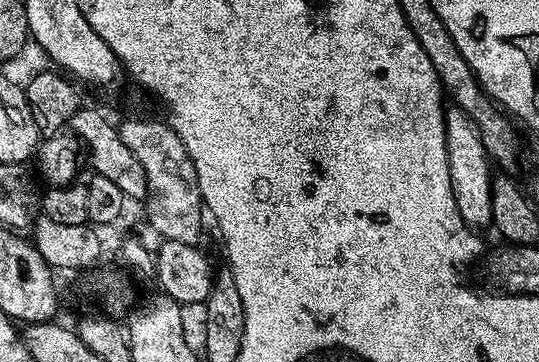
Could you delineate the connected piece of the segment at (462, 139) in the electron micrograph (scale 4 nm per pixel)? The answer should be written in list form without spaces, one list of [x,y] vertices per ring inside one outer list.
[[[454,103],[449,104],[444,111],[444,130],[446,131],[446,159],[450,171],[450,187],[454,195],[454,203],[458,207],[458,215],[467,225],[480,231],[492,224],[490,209],[490,187],[494,176],[494,165],[482,143],[480,133],[476,130],[474,119],[466,115]]]

